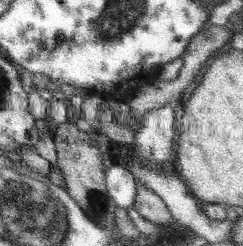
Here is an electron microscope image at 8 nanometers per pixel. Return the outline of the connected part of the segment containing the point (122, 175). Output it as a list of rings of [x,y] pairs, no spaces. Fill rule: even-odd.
[[[113,164],[105,173],[105,183],[111,199],[117,208],[127,211],[135,201],[137,180],[124,166]]]

